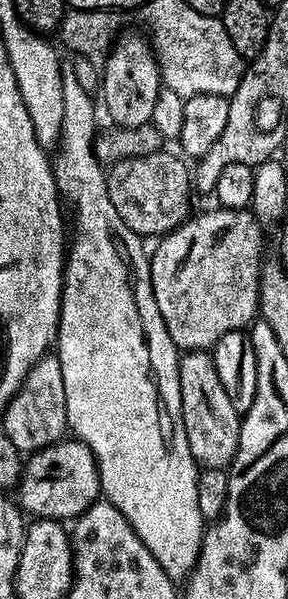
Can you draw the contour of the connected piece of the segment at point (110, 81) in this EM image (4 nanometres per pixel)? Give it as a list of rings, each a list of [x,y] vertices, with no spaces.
[[[120,36],[114,42],[111,52],[108,54],[105,64],[102,66],[101,94],[107,104],[107,113],[112,117],[114,124],[121,129],[129,127],[141,127],[150,122],[153,115],[153,107],[157,107],[157,95],[161,88],[159,75],[159,63],[155,59],[155,50],[151,48],[151,42],[146,36],[123,37]]]

